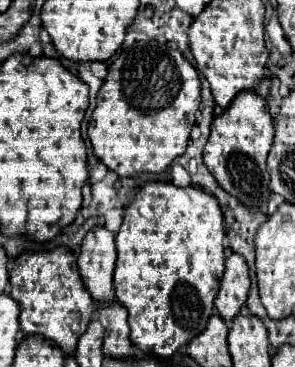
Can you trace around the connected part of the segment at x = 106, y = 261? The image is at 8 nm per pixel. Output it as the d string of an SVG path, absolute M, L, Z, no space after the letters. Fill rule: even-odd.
M105 226L87 232L79 250L79 272L89 294L99 300L113 300L113 266L115 266L115 234Z

